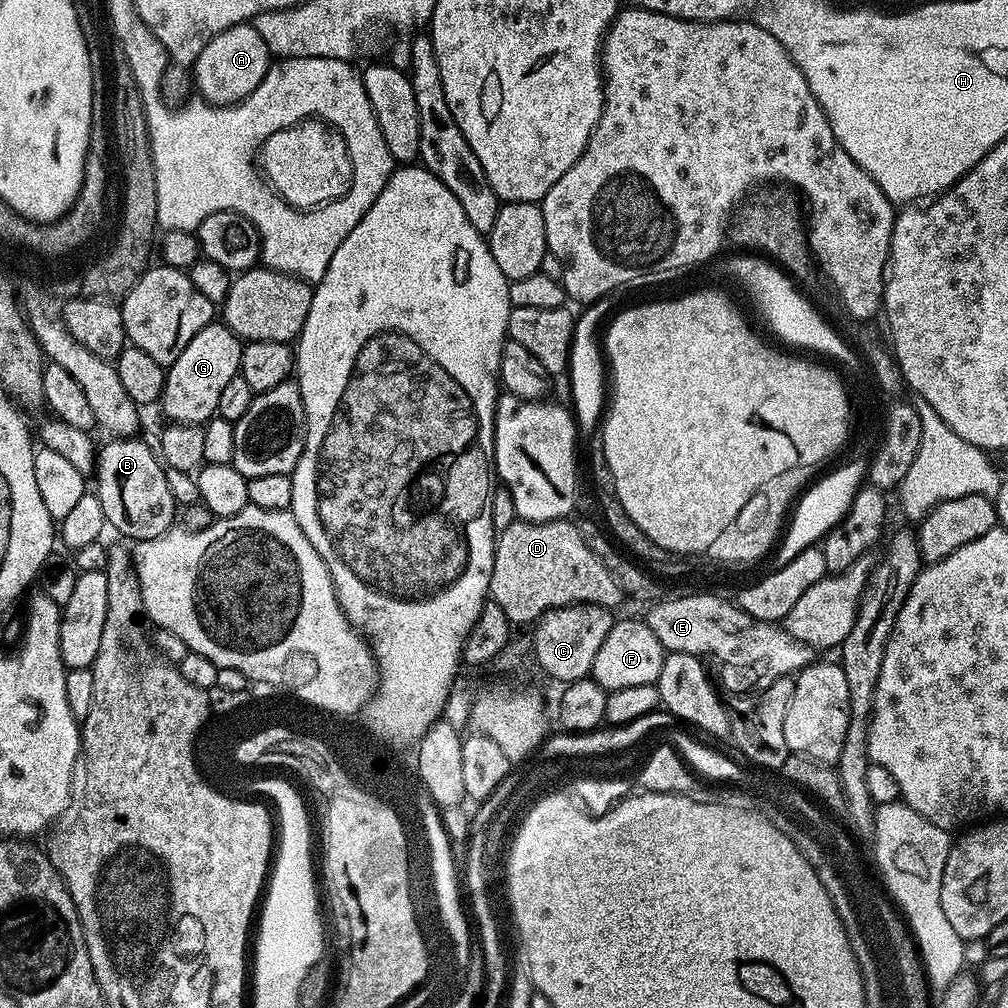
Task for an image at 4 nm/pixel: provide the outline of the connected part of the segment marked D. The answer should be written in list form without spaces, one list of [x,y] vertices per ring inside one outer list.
[[[517,518],[506,530],[499,532],[488,594],[491,603],[502,606],[502,614],[506,614],[512,626],[535,625],[550,610],[571,604],[597,604],[616,610],[620,599],[626,596],[568,518],[541,524]]]

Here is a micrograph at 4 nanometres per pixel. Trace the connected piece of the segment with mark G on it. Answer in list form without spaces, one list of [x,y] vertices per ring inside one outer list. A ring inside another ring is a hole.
[[[223,322],[208,324],[178,354],[173,364],[167,365],[164,377],[164,393],[160,395],[159,405],[163,419],[173,424],[205,425],[217,415],[216,407],[222,390],[240,371],[240,359],[244,344],[228,325]]]

